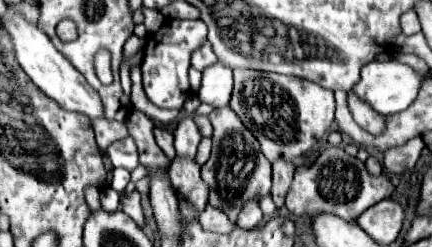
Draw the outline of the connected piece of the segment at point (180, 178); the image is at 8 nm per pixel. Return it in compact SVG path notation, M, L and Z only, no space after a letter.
M175 157L171 161L171 167L169 167L169 177L171 177L171 183L173 187L185 197L189 199L197 211L203 211L205 209L205 203L207 203L207 195L209 195L209 187L205 185L205 181L201 179L201 173L199 173L199 163L195 159L189 159L189 157Z

